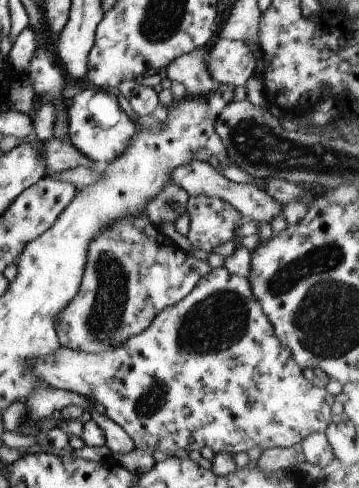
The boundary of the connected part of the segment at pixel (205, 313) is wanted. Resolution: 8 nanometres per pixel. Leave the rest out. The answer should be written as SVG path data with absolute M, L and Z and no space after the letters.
M223 266L211 269L208 274L202 276L201 280L198 280L196 287L183 300L158 312L158 315L154 316L150 325L143 332L124 340L124 343L118 347L98 353L72 351L65 347L59 347L55 349L55 352L43 355L41 359L32 359L29 362L29 372L33 373L37 380L51 388L69 391L82 395L95 403L100 403L106 411L106 417L124 430L124 433L132 440L134 448L149 453L161 452L166 455L169 452L170 454L175 453L177 450L184 450L187 454L191 451L200 452L205 446L211 448L214 454L226 452L231 456L236 455L236 452L246 453L255 446L258 446L261 451L275 446L296 448L307 435L314 432L324 433L331 420L330 408L334 403L333 394L328 393L324 387L317 388L311 381L306 380L302 376L302 368L293 360L291 351L286 346L280 345L270 322L252 295L247 280L229 274Z

